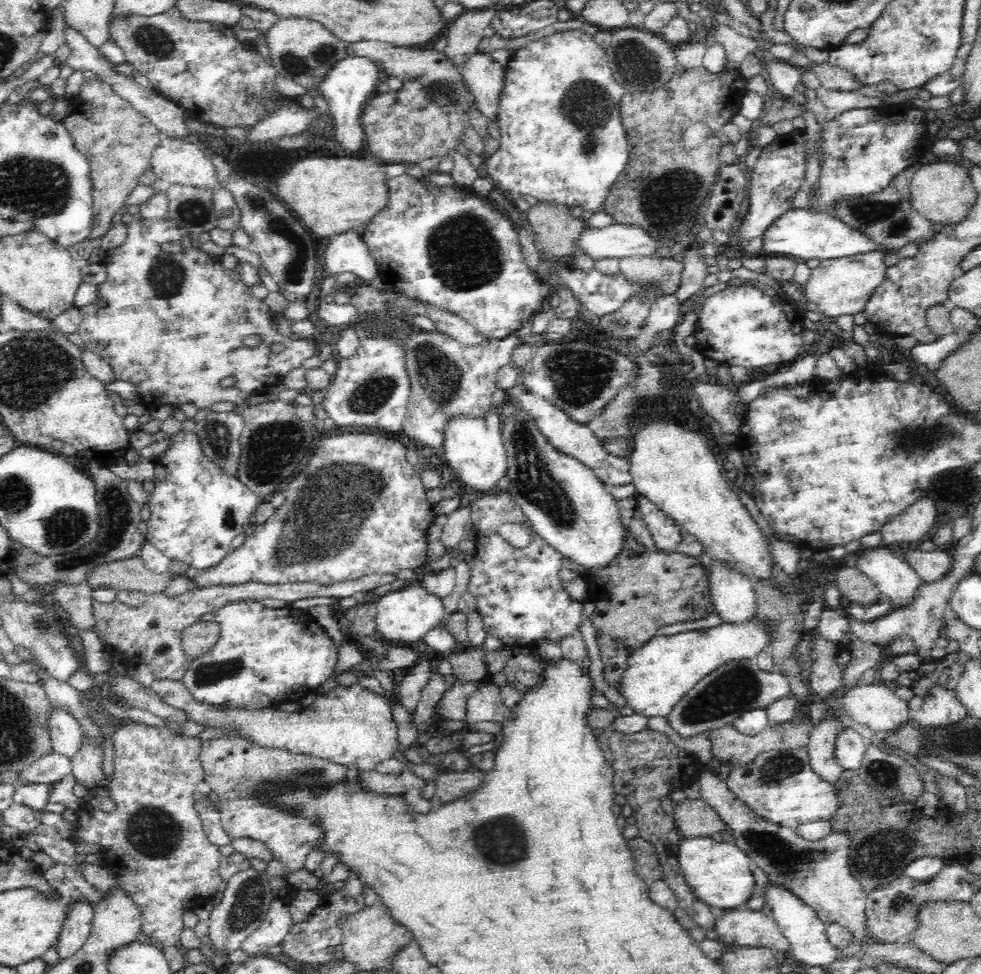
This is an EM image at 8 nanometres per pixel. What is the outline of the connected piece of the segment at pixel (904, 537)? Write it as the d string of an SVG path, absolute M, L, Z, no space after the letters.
M920 498L912 502L908 508L904 508L902 514L894 516L890 522L886 522L880 528L882 542L912 542L928 536L928 530L936 524L936 508L932 498Z

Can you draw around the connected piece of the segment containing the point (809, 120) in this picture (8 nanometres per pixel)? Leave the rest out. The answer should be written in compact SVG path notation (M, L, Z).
M762 54L762 60L764 60L764 66L766 66L766 78L768 78L768 84L772 90L780 92L782 96L786 98L794 98L800 102L800 106L804 108L802 112L802 118L806 120L806 140L808 140L808 170L806 170L806 182L802 186L802 190L794 196L794 208L796 210L810 210L810 198L820 190L820 178L822 178L822 164L818 160L818 154L816 154L816 138L818 134L822 132L820 130L820 124L814 116L814 112L810 108L806 108L806 96L796 92L796 84L802 82L804 74L812 72L812 68L796 68L792 64L786 64L786 62L780 62L780 60L774 60L770 56L764 56Z

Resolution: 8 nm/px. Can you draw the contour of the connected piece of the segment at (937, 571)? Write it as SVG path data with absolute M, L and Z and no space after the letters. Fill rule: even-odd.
M936 548L934 552L916 550L910 554L904 554L904 558L912 564L912 568L918 572L922 582L926 584L938 584L954 574L956 558L942 548Z

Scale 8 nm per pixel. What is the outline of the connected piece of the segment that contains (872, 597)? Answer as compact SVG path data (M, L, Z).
M844 566L844 568L836 570L834 588L840 592L838 596L850 600L850 604L872 606L880 598L880 592L878 592L876 584L868 576L864 576L858 568Z

